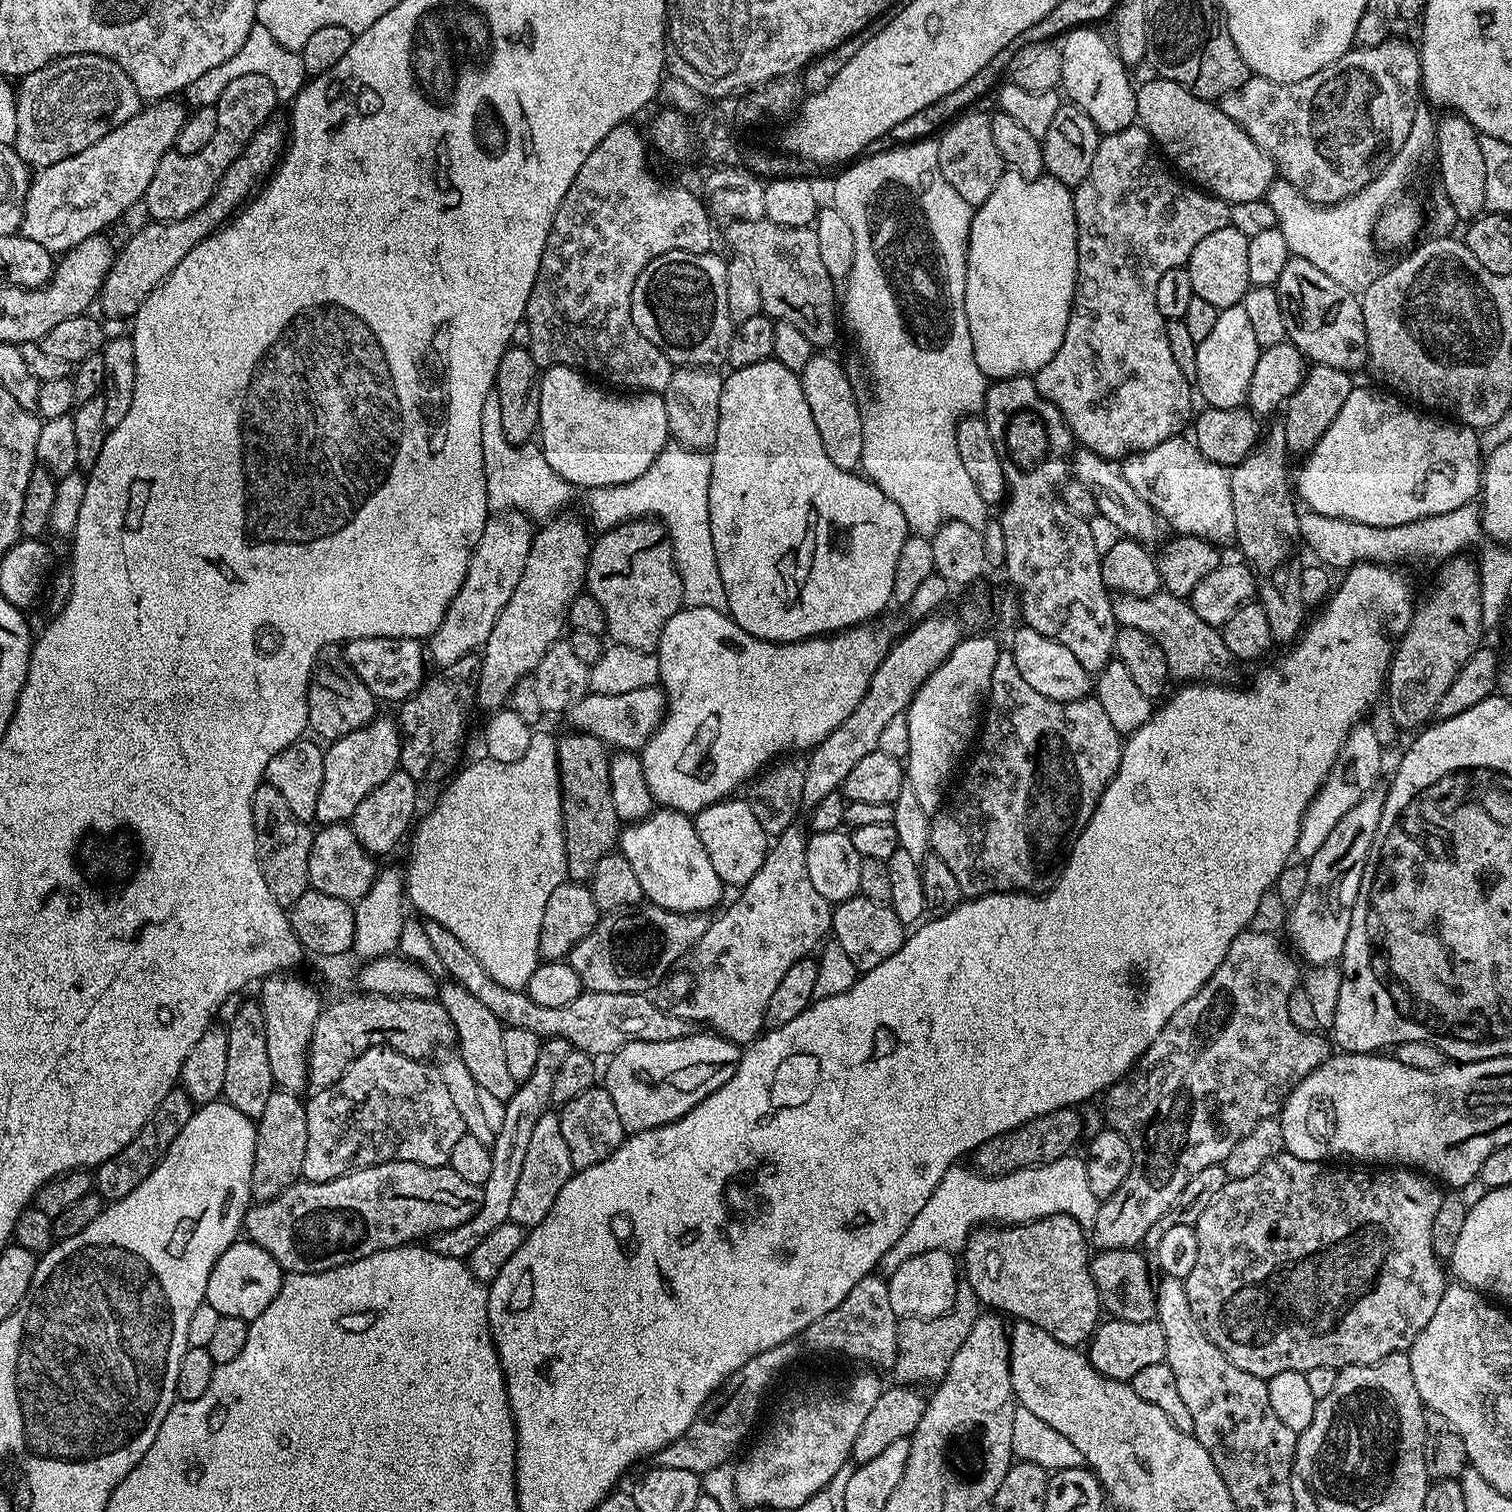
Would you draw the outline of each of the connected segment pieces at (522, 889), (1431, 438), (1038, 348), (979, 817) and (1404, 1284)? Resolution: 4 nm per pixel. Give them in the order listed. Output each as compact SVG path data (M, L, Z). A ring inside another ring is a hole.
M534 738L530 742L530 746L526 746L526 754L522 754L522 758L518 758L518 762L484 759L474 761L469 768L461 767L451 777L452 785L437 798L436 805L424 817L422 817L423 815L419 817L410 836L412 857L408 860L408 868L406 867L406 900L411 907L413 904L421 912L424 920L433 920L446 926L446 930L450 930L450 934L454 934L454 938L458 938L458 942L462 942L462 946L466 946L466 950L470 950L470 954L474 954L474 958L478 958L478 962L482 962L486 974L490 974L490 978L494 978L494 982L498 986L524 990L527 989L530 982L530 974L534 974L537 964L542 960L540 935L542 934L542 913L546 911L546 902L550 899L550 894L554 894L554 890L558 890L558 886L568 880L558 754L555 743L547 744L540 738Z
M1360 386L1353 387L1350 398L1346 398L1346 406L1342 406L1342 410L1338 410L1338 418L1334 418L1334 422L1330 422L1330 430L1326 430L1326 434L1322 434L1322 438L1315 444L1311 452L1303 457L1304 465L1297 472L1295 469L1294 492L1299 503L1307 511L1317 512L1332 519L1348 519L1350 522L1378 527L1403 526L1406 523L1418 522L1419 519L1447 514L1451 511L1455 514L1459 513L1460 508L1466 507L1475 496L1477 499L1482 492L1482 452L1480 456L1480 440L1476 437L1479 436L1477 429L1469 428L1467 424L1453 422L1451 419L1449 419L1450 421L1439 420L1436 416L1415 412L1408 405L1411 403L1405 402L1399 395L1384 392L1375 392L1372 388L1360 388Z
M1017 172L1005 174L998 186L972 213L972 225L968 235L968 269L966 270L966 322L970 326L970 342L974 346L974 362L992 380L1005 380L1011 376L1027 376L1034 374L1054 354L1058 354L1058 346L1062 346L1062 338L1066 334L1066 322L1070 318L1072 299L1076 289L1076 271L1078 270L1078 242L1076 241L1076 219L1074 218L1074 202L1072 201L1073 189L1067 188L1050 175L1039 176L1036 180L1022 178Z
M1001 650L998 662L994 662L983 716L976 753L974 748L968 769L967 764L963 769L964 777L963 772L959 777L960 785L959 780L955 785L956 793L954 788L940 811L931 817L931 851L950 866L965 897L991 892L1043 894L1056 885L1074 842L1090 822L1106 786L1112 783L1120 765L1122 734L1114 730L1106 710L1095 698L1058 702L1038 694L1022 678L1008 650Z
M1287 1150L1279 1152L1266 1162L1266 1166L1262 1166L1262 1170L1250 1174L1250 1178L1229 1179L1224 1183L1222 1191L1194 1225L1198 1238L1198 1262L1194 1262L1194 1270L1190 1270L1183 1281L1190 1310L1194 1310L1194 1318L1198 1326L1202 1326L1206 1338L1210 1338L1210 1342L1214 1342L1214 1346L1218 1346L1218 1350L1238 1366L1238 1370L1246 1370L1246 1374L1267 1378L1282 1374L1282 1370L1309 1372L1314 1370L1314 1366L1330 1366L1339 1370L1351 1364L1378 1362L1391 1352L1407 1352L1414 1338L1426 1330L1426 1322L1430 1322L1434 1310L1438 1310L1438 1302L1442 1302L1446 1268L1440 1257L1434 1254L1434 1245L1430 1243L1434 1217L1444 1201L1442 1192L1439 1192L1441 1189L1427 1175L1399 1166L1363 1172L1360 1166L1335 1168L1332 1164L1335 1163L1303 1160Z

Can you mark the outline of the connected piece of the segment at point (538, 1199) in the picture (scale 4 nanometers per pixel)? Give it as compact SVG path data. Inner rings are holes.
M549 1110L538 1118L530 1137L530 1146L526 1149L526 1159L522 1166L522 1175L518 1177L518 1187L514 1189L514 1199L510 1202L509 1221L521 1224L524 1229L538 1226L546 1214L550 1214L550 1206L554 1206L554 1198L558 1198L558 1190L566 1186L574 1169L570 1162L570 1150L566 1150L566 1142L562 1139L562 1122L555 1111Z

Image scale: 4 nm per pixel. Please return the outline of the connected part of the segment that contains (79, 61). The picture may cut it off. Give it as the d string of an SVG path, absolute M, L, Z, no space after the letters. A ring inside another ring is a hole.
M74 54L73 56L63 56L62 59L54 60L51 64L42 66L38 71L31 72L29 76L23 77L23 79L19 81L19 84L15 89L16 143L14 147L16 152L23 158L25 164L36 170L45 168L46 166L54 166L54 162L62 162L62 158L70 158L74 154L82 154L82 150L86 150L86 146L94 146L94 142L98 142L98 138L110 134L110 130L114 130L118 126L122 126L122 122L134 118L134 114L140 111L142 107L142 101L138 94L138 90L134 86L134 82L130 82L126 70L122 70L122 66L118 66L110 58L99 56L98 54Z

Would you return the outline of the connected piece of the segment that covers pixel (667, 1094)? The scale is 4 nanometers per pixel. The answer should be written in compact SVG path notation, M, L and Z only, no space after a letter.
M697 1034L674 1042L630 1042L607 1061L602 1084L614 1098L625 1133L654 1130L685 1116L718 1086L730 1082L740 1065L741 1045L715 1034Z

